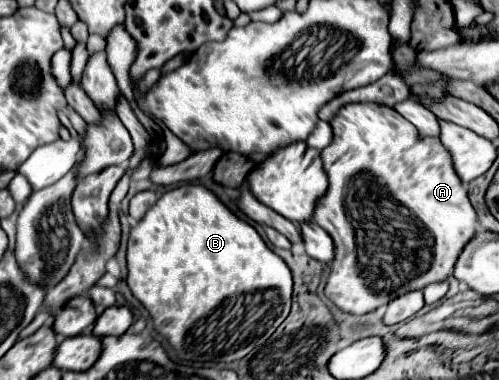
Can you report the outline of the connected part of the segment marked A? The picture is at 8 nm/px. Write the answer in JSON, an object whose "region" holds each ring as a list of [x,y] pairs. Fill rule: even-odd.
{"region":[[[372,102],[342,106],[338,110],[338,114],[330,120],[330,126],[334,130],[334,138],[332,138],[330,146],[326,146],[322,150],[322,164],[324,164],[324,172],[328,176],[330,186],[328,186],[326,200],[320,202],[320,208],[316,208],[316,216],[314,216],[314,222],[320,224],[332,236],[332,240],[336,244],[336,260],[330,264],[330,274],[328,274],[328,282],[326,282],[326,296],[338,308],[342,308],[350,314],[366,314],[366,312],[372,312],[380,306],[386,306],[390,300],[394,300],[396,296],[400,296],[404,292],[410,292],[416,288],[426,288],[430,282],[448,278],[454,270],[454,264],[456,264],[458,254],[462,252],[464,244],[476,234],[478,218],[476,218],[476,212],[468,200],[468,190],[466,190],[464,182],[454,172],[452,156],[448,154],[448,150],[444,148],[440,138],[420,136],[416,126],[412,126],[408,120],[404,120],[394,108],[372,104]]]}

